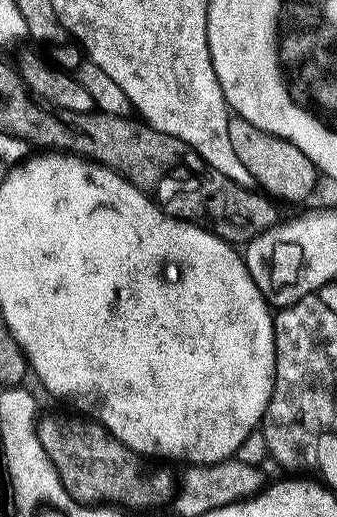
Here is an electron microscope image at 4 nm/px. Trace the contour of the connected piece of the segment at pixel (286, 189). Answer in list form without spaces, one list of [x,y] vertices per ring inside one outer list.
[[[233,115],[229,119],[228,134],[230,146],[234,146],[234,154],[238,154],[241,169],[252,175],[253,182],[251,181],[251,183],[263,195],[276,202],[289,200],[290,203],[296,204],[299,200],[306,199],[315,190],[318,173],[310,162],[310,158],[306,158],[306,154],[302,154],[302,150],[298,150],[298,146],[294,146],[274,134],[258,130],[258,126],[246,122],[238,115]]]

